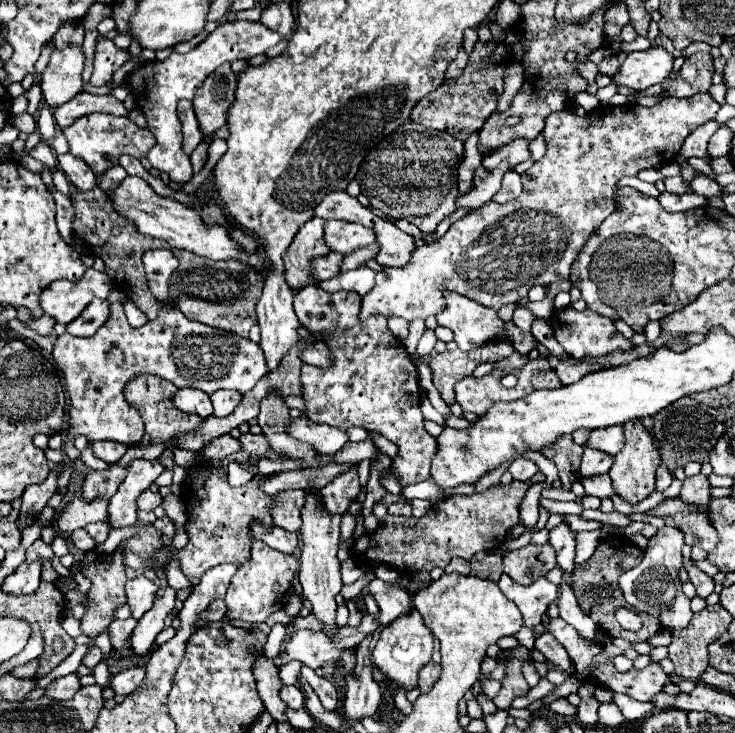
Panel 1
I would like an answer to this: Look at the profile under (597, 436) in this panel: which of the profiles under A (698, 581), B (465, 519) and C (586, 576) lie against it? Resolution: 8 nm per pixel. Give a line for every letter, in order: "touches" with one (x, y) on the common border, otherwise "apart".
A: apart
B: apart
C: apart

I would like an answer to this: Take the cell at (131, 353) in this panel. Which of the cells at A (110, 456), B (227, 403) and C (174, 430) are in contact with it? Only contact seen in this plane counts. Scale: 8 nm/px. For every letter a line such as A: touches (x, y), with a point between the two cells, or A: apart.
A: touches (111, 441)
B: touches (227, 388)
C: touches (132, 406)

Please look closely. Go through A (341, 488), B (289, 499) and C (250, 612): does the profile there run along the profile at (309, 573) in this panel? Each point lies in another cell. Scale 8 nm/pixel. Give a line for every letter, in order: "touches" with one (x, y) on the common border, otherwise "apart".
A: touches (324, 507)
B: touches (301, 511)
C: touches (297, 570)

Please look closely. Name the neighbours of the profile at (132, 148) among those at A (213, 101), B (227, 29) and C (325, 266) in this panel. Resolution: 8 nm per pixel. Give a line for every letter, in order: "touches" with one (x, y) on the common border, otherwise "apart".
A: apart
B: touches (153, 138)
C: apart

